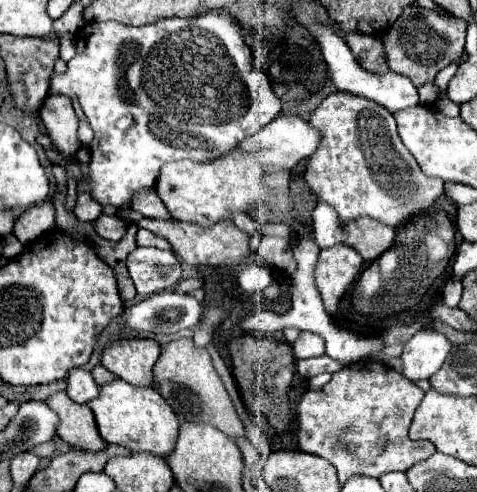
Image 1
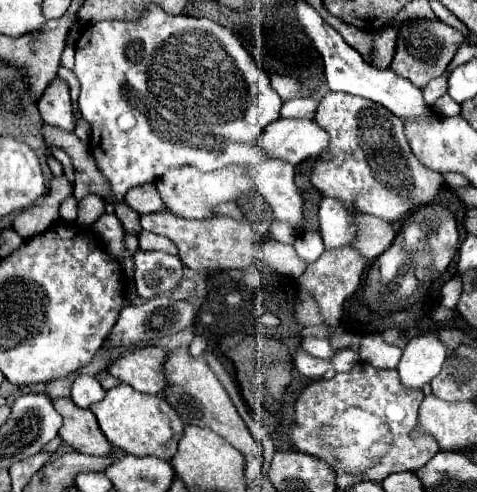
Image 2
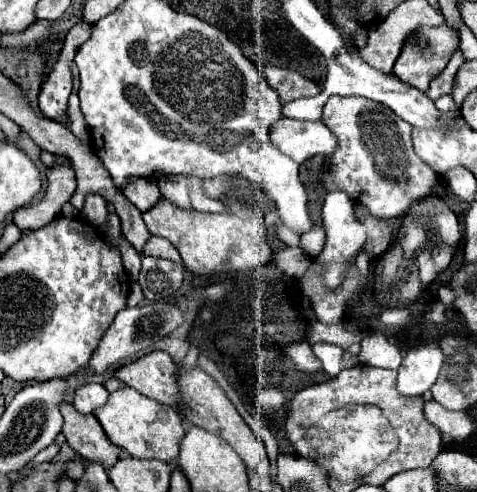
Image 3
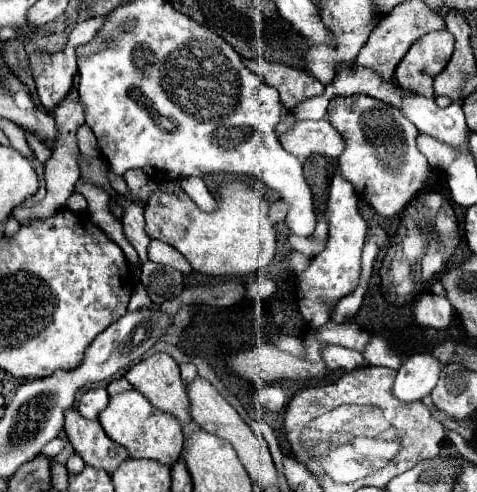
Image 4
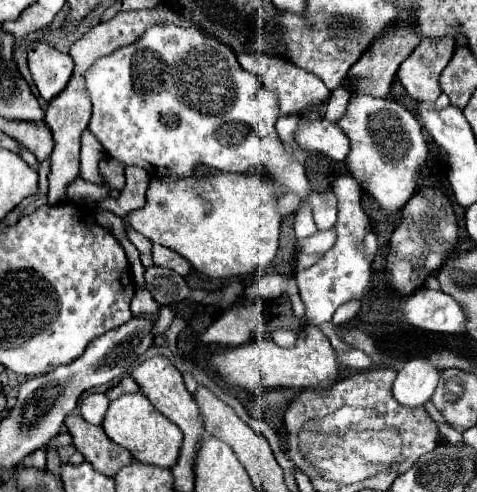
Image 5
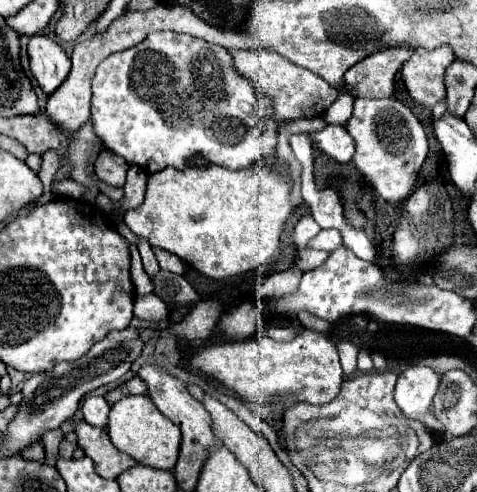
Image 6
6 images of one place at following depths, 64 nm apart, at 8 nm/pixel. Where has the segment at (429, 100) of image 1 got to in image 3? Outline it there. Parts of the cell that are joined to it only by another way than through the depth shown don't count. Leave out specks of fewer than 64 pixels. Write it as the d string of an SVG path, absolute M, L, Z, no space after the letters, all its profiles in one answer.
M444 70L440 76L436 76L426 92L430 100L438 100L444 94L452 92L452 80L454 80L454 70Z

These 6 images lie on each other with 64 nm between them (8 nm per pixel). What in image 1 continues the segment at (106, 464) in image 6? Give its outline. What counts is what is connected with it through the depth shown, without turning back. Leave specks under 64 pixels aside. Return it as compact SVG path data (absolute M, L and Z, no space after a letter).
M56 392L50 398L44 400L60 418L58 422L58 436L72 446L84 448L84 450L102 450L104 440L98 434L94 414L86 404L76 404L68 398L66 392Z

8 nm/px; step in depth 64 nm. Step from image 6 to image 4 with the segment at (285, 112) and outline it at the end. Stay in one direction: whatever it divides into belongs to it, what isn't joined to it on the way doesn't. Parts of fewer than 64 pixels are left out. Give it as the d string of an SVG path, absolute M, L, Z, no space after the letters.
M244 60L248 68L252 68L268 86L280 92L280 102L286 110L294 108L298 102L320 96L324 86L304 70L296 70L282 64L272 64L266 60Z

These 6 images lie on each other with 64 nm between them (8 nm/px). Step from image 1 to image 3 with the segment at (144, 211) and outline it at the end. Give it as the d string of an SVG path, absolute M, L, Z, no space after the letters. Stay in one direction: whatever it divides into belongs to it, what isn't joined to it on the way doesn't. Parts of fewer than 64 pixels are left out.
M140 180L134 184L128 184L122 194L136 206L136 208L152 208L160 200L160 190L154 180Z

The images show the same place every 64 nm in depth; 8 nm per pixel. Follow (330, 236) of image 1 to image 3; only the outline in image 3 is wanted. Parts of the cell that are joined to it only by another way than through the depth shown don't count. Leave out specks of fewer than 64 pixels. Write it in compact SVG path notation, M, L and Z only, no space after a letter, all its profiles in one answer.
M330 192L326 196L324 206L322 206L322 226L326 230L326 246L324 246L322 254L318 256L318 260L324 262L324 266L326 266L324 282L330 288L336 288L336 286L340 286L340 282L344 278L346 264L356 258L358 250L362 250L362 244L366 242L366 230L354 216L354 202L344 192Z

